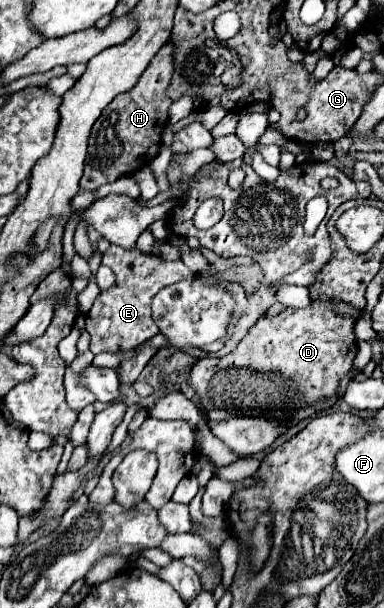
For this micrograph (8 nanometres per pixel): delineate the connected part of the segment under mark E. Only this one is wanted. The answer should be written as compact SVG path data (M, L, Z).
M109 245L109 249L103 253L101 265L111 267L115 275L113 287L107 291L101 291L95 299L93 307L89 309L85 323L87 331L91 335L89 349L97 355L103 351L109 353L127 353L147 341L149 337L159 333L159 327L151 319L151 299L155 293L159 293L165 285L173 285L179 281L185 281L187 277L195 277L183 261L165 261L161 257L149 257L141 251L133 249L121 249L117 245Z

